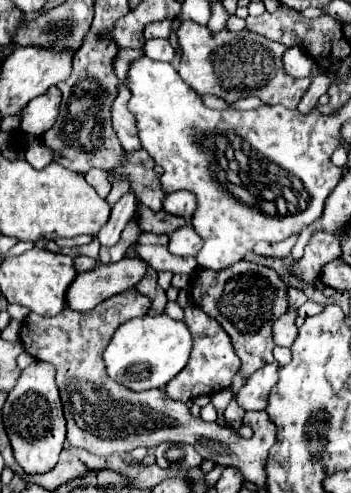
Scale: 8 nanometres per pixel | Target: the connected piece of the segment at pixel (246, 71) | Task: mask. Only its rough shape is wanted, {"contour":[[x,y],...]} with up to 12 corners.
{"contour":[[177,28],[179,74],[225,102],[295,110],[313,78],[285,72],[287,46],[251,30]]}

